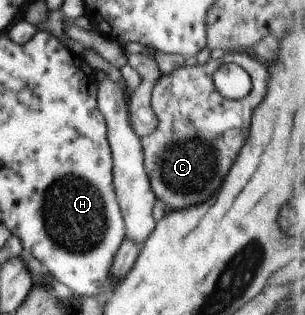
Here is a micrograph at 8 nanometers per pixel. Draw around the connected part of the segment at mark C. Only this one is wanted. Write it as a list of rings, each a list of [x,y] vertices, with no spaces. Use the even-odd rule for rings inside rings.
[[[248,50],[224,53],[222,57],[210,58],[204,64],[187,66],[187,68],[180,67],[169,74],[161,75],[161,78],[157,80],[153,94],[151,94],[151,106],[157,118],[156,127],[149,133],[149,136],[140,137],[140,142],[151,190],[156,198],[164,203],[167,210],[183,210],[183,208],[203,204],[221,188],[231,164],[235,162],[239,150],[249,136],[251,116],[265,96],[267,80],[269,80],[269,68],[266,63],[257,59]],[[233,63],[243,67],[243,70],[250,76],[252,84],[247,96],[235,100],[223,98],[217,92],[212,79],[215,71],[222,64]]]

